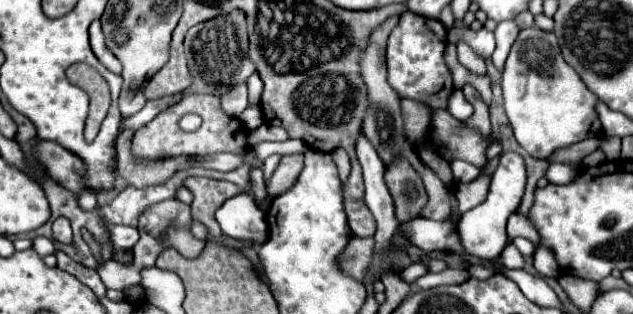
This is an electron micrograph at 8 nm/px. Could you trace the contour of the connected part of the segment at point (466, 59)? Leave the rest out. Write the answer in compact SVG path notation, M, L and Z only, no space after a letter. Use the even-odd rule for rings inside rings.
M463 41L457 45L457 55L459 62L470 71L486 71L485 60L478 57L469 45Z

